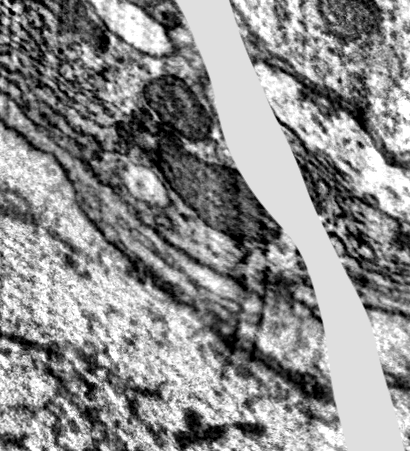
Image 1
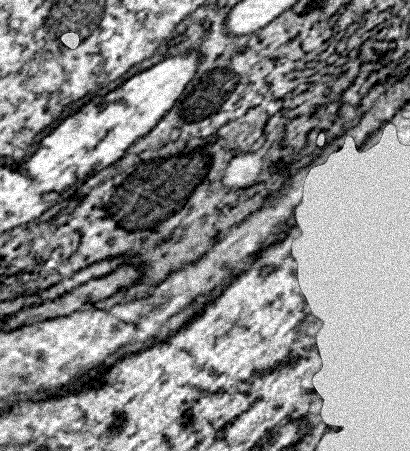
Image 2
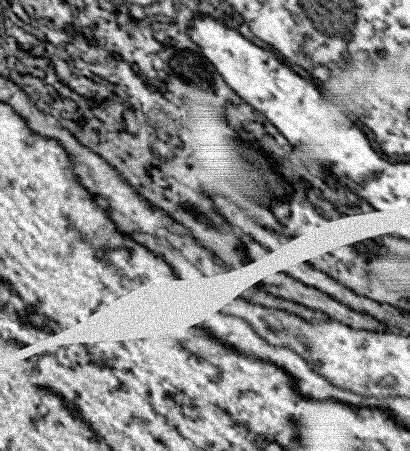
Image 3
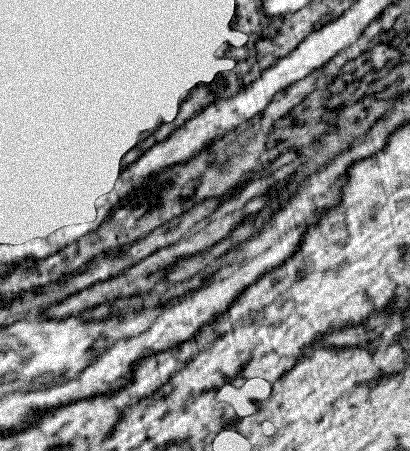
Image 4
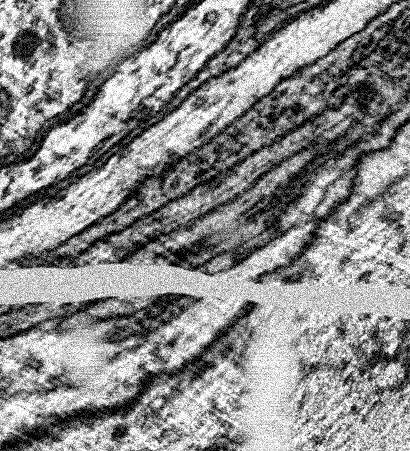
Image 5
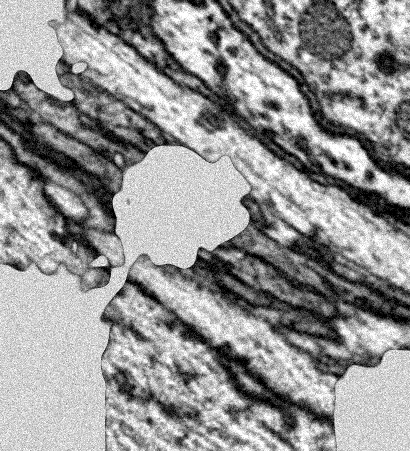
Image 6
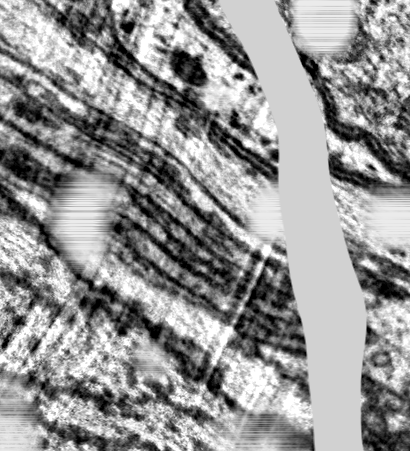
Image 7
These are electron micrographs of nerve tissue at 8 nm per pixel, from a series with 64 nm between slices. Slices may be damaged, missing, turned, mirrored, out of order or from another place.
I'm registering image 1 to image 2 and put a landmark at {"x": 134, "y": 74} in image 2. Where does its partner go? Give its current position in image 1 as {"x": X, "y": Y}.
{"x": 288, "y": 69}

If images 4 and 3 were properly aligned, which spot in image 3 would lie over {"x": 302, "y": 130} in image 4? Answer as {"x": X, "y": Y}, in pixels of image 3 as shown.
{"x": 103, "y": 115}

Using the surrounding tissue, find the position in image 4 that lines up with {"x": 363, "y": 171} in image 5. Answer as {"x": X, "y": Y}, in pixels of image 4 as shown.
{"x": 362, "y": 180}

